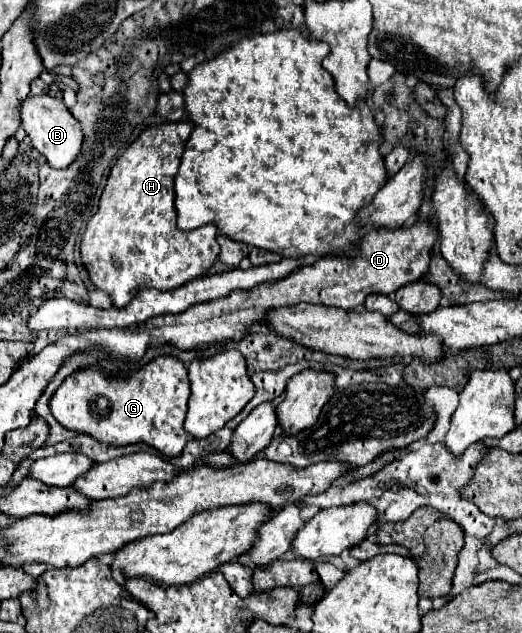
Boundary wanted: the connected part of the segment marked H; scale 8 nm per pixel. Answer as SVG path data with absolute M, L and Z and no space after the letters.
M159 124L147 128L111 168L107 186L101 194L99 210L89 220L79 250L81 250L81 264L87 268L91 284L109 294L113 308L125 308L141 288L175 290L203 276L219 256L217 228L213 224L201 226L191 232L177 230L177 212L173 206L175 200L173 180L181 156L183 156L183 140L179 138L177 124Z

